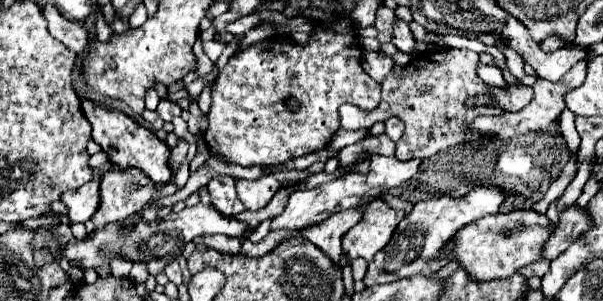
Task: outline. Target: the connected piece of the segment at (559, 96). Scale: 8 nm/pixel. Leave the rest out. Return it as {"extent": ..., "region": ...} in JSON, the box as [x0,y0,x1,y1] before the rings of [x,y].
{"extent":[473,59,587,141],"region":[[[581,59],[581,63],[575,63],[575,67],[571,67],[559,81],[551,83],[551,81],[543,81],[543,79],[537,79],[537,83],[533,85],[533,91],[535,91],[535,99],[523,107],[521,111],[517,113],[511,113],[511,111],[505,111],[501,115],[481,115],[473,121],[473,131],[479,131],[479,139],[481,141],[493,141],[493,139],[509,139],[509,137],[515,137],[515,135],[525,135],[525,133],[531,133],[531,131],[543,131],[547,129],[557,117],[559,113],[563,111],[565,107],[565,93],[571,91],[571,89],[577,89],[581,87],[581,83],[585,81],[585,67],[587,67],[587,59]]]}

